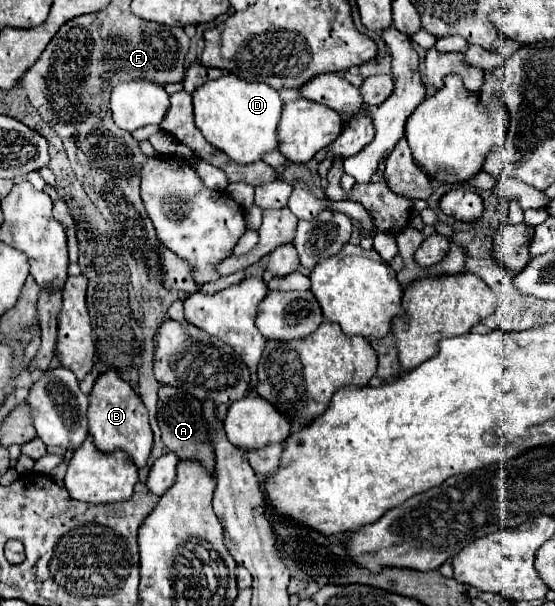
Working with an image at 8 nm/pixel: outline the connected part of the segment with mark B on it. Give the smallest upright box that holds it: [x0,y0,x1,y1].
[89,373,153,467]

